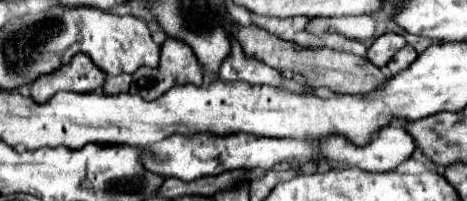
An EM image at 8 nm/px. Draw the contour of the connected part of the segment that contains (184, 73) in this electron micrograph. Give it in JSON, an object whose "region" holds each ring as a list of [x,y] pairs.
{"region":[[[168,38],[162,44],[160,66],[136,70],[130,92],[142,96],[144,100],[156,100],[170,88],[184,84],[202,86],[202,68],[198,66],[190,46]]]}

